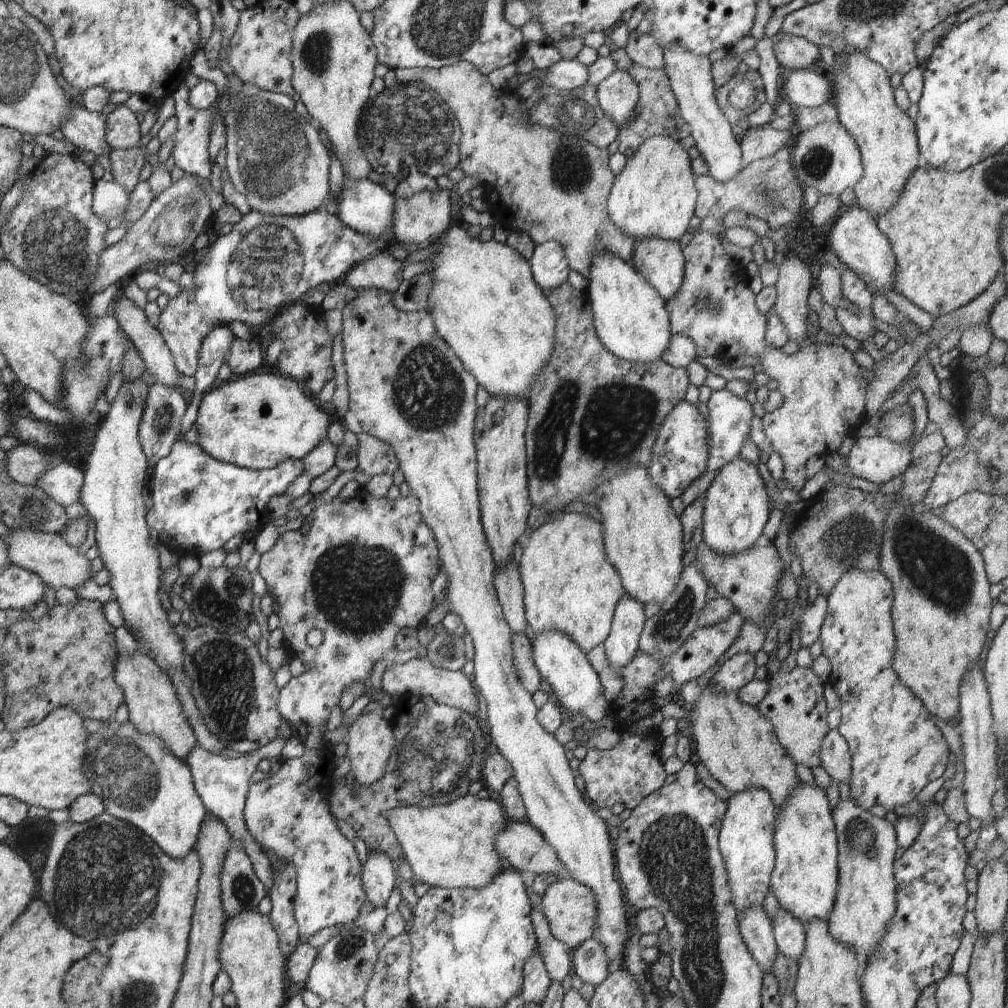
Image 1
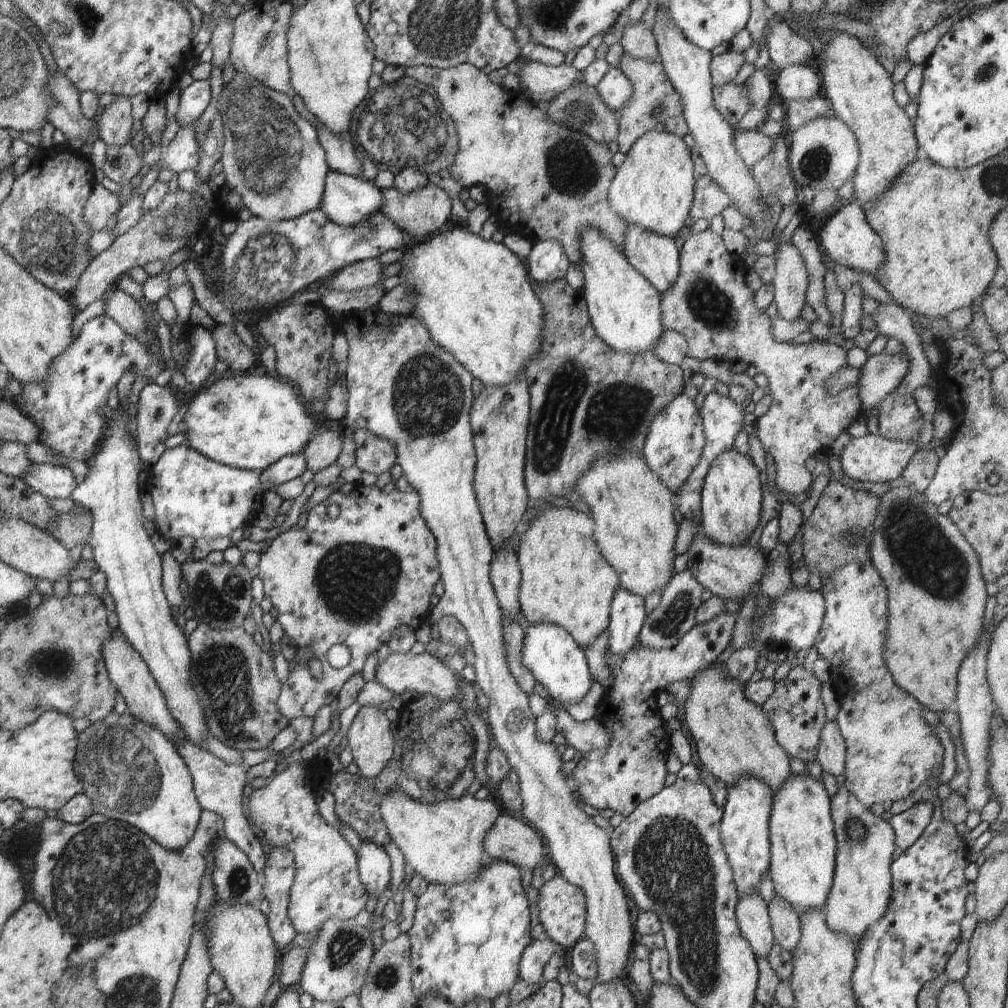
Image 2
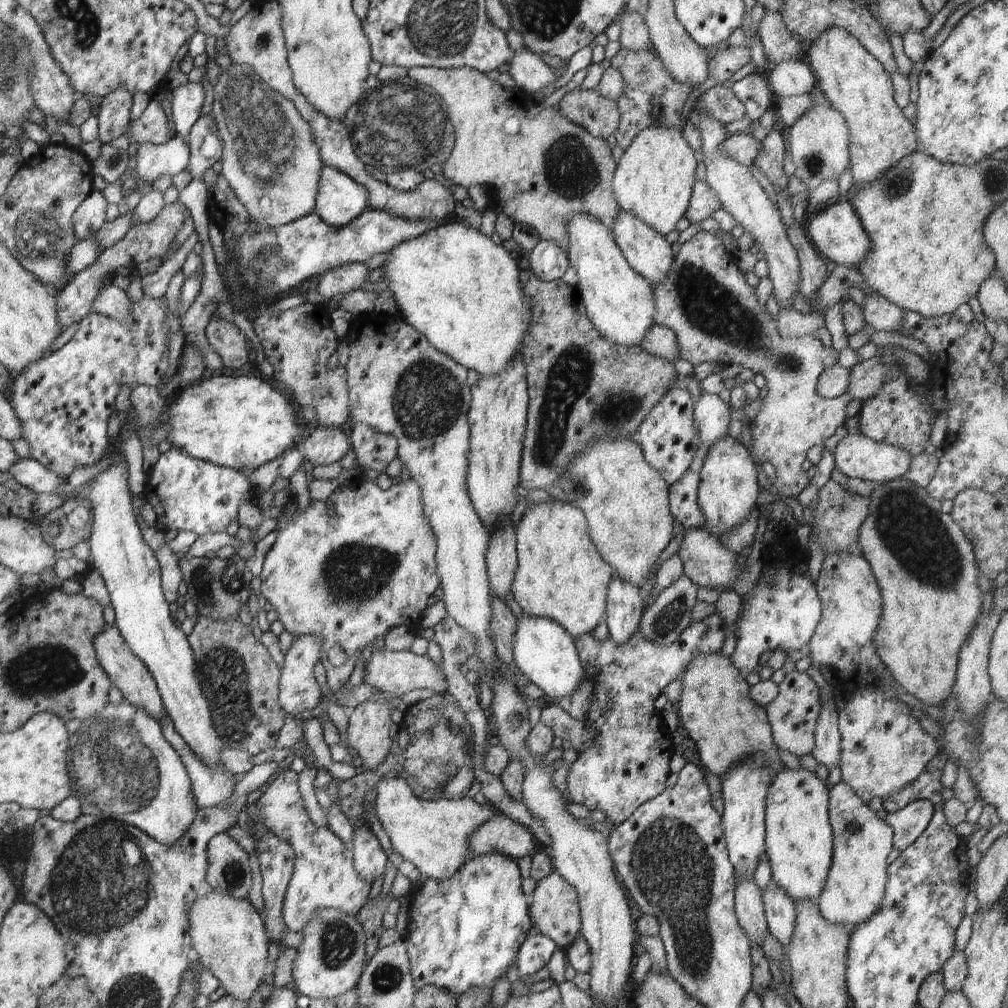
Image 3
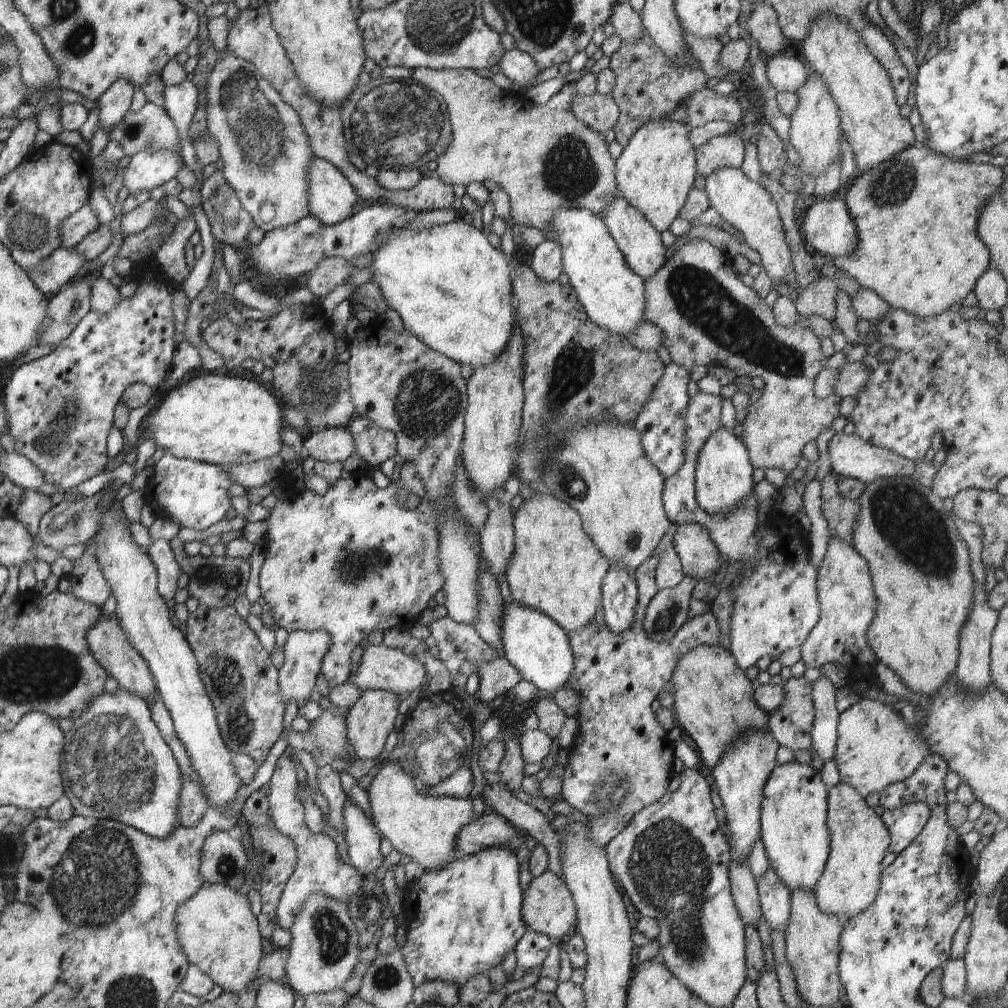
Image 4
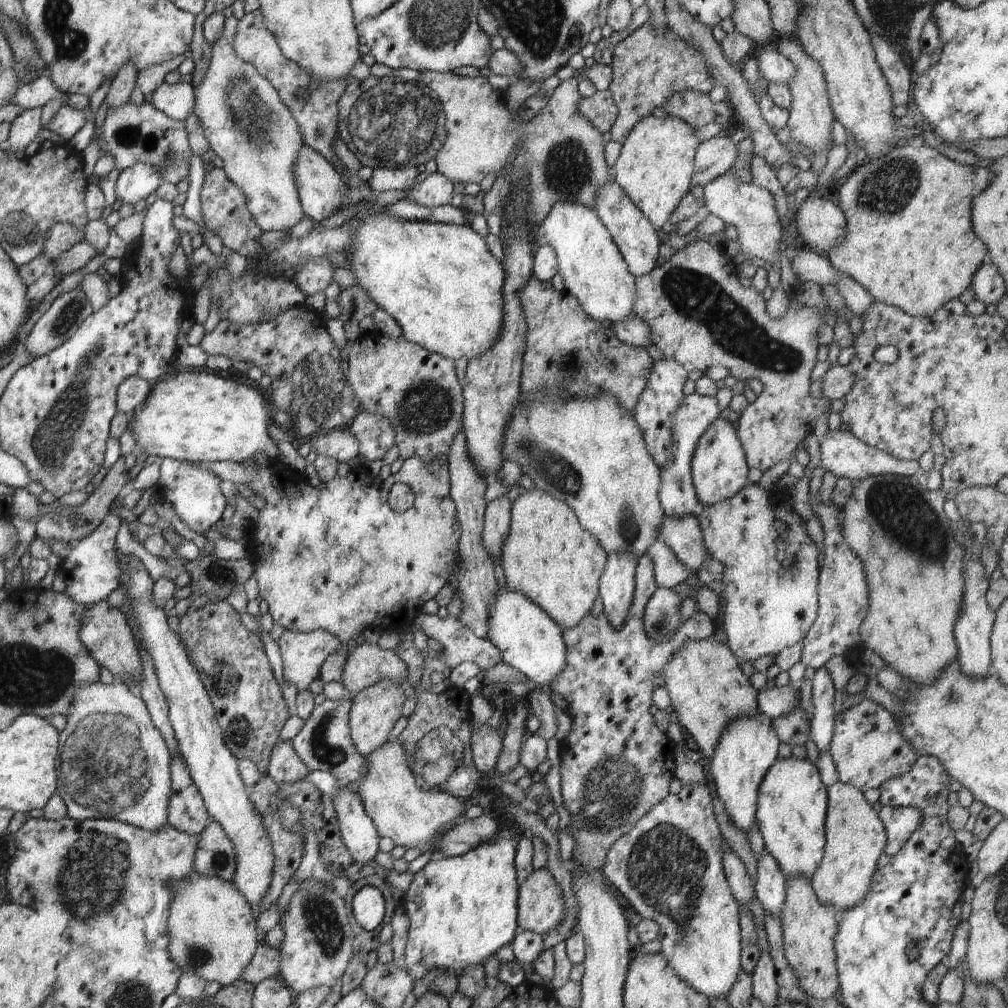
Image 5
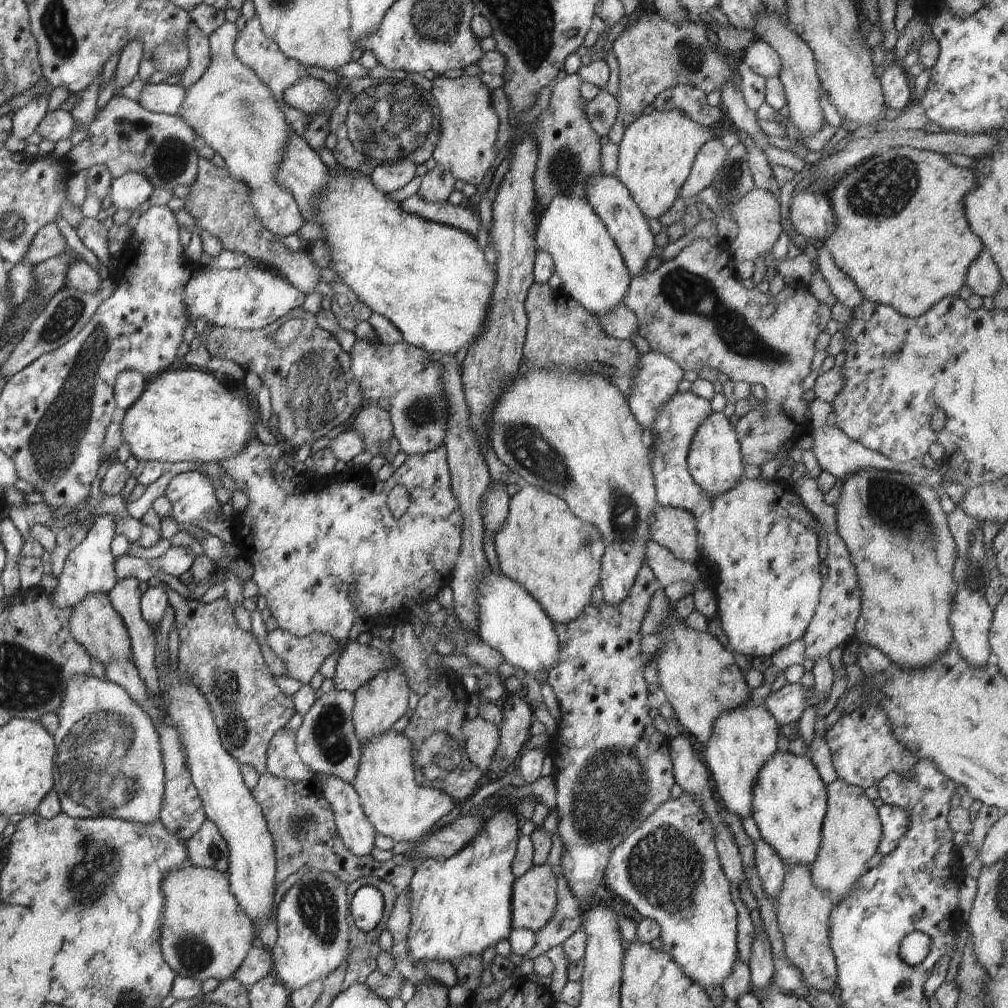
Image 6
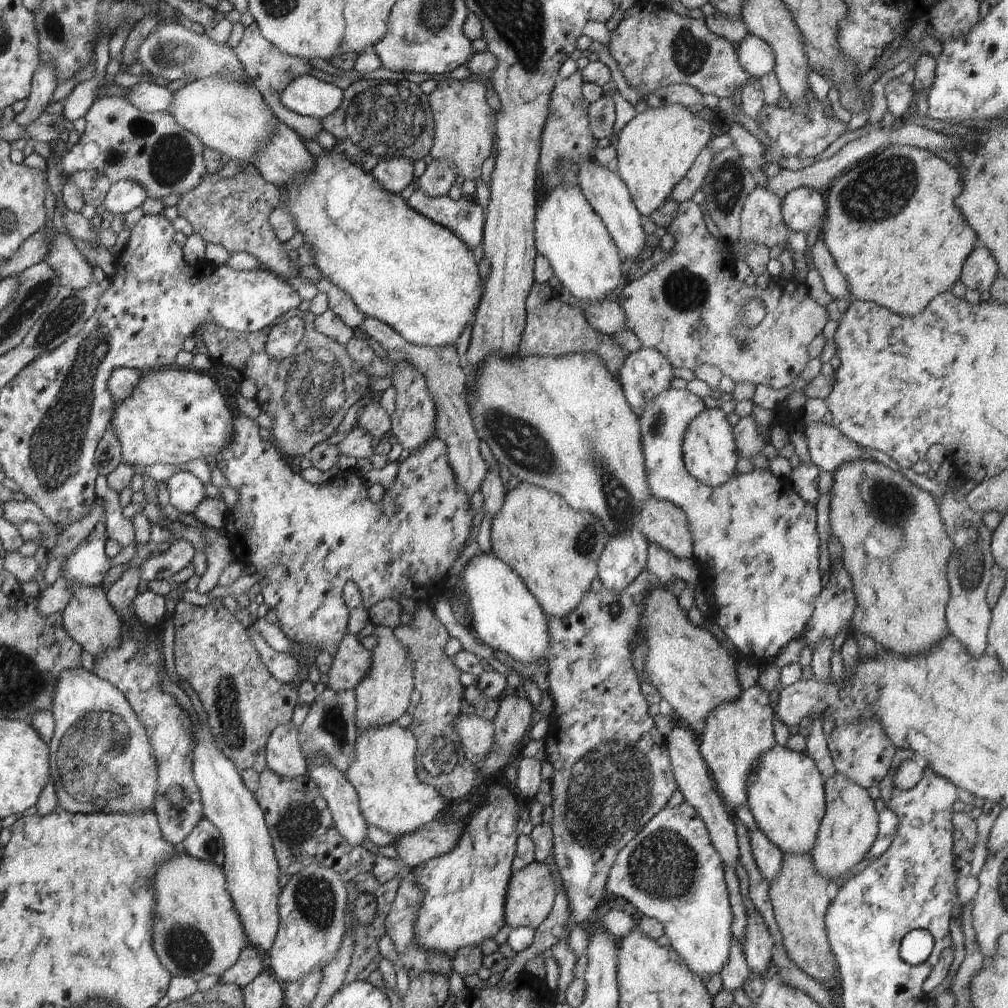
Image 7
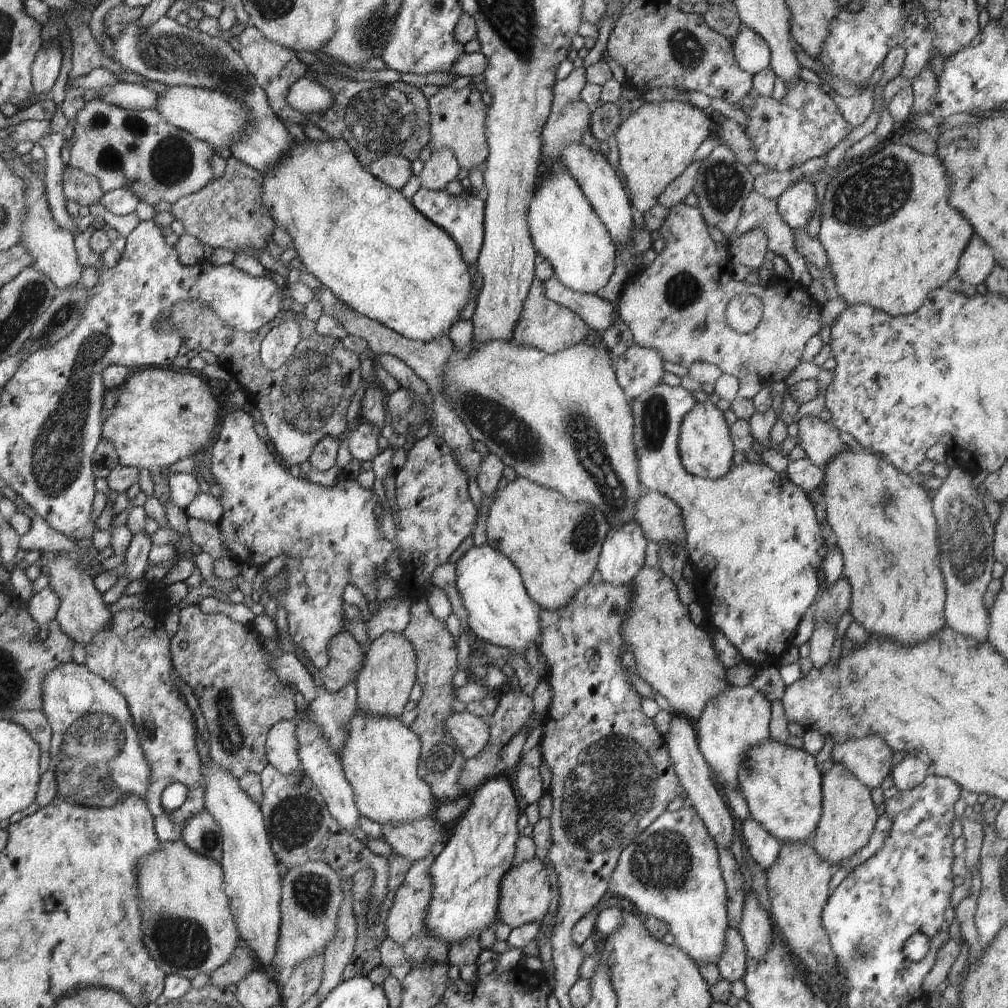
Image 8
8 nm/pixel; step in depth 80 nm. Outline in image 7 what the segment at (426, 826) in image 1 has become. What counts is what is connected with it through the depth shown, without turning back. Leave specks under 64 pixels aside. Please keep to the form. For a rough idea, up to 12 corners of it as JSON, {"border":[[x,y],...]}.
{"border":[[357,729],[345,777],[365,821],[392,834],[440,817],[416,777],[414,735]]}

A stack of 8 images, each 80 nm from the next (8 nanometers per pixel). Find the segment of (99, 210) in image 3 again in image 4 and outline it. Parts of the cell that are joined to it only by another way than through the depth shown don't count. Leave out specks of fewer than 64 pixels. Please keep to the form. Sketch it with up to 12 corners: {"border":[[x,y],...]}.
{"border":[[86,203],[59,228],[59,246],[73,249],[100,226]]}

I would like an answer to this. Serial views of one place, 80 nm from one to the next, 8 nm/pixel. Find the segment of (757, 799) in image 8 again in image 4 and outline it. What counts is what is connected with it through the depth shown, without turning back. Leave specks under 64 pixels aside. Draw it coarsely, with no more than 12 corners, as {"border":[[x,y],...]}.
{"border":[[776,764],[760,836],[789,888],[814,890],[830,854],[819,771]]}

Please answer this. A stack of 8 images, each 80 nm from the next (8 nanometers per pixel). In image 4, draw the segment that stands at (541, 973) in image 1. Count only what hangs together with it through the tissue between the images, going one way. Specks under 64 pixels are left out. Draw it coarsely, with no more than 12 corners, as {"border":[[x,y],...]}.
{"border":[[526,931],[513,948],[526,973],[537,971],[553,942]]}

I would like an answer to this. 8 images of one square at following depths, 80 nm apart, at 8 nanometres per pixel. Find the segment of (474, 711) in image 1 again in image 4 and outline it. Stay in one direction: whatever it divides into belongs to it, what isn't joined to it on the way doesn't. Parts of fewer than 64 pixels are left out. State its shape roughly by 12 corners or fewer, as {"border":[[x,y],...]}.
{"border":[[367,646],[348,681],[362,692],[413,692],[423,660],[407,650]]}

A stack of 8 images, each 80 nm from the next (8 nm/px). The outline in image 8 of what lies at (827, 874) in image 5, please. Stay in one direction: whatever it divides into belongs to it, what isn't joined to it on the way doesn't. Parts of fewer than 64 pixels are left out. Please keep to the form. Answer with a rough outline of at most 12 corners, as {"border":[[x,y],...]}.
{"border":[[834,763],[822,774],[812,834],[836,866],[868,844],[878,814],[871,789]]}

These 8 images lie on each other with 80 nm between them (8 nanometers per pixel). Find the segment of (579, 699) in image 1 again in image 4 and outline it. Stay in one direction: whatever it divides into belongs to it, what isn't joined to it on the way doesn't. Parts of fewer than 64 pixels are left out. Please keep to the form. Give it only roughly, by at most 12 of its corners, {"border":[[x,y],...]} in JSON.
{"border":[[505,602],[502,656],[548,696],[574,655],[554,619]]}

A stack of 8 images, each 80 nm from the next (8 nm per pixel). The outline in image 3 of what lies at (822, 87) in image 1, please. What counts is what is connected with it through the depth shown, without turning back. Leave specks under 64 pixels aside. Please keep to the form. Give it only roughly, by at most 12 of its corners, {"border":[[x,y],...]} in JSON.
{"border":[[803,58],[771,64],[771,90],[780,97],[807,94],[816,86]]}

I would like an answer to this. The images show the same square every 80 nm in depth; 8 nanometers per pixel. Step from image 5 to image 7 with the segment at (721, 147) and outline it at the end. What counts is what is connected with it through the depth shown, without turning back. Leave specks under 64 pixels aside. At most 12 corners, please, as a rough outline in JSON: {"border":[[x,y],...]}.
{"border":[[704,147],[667,200],[690,201],[716,153]]}

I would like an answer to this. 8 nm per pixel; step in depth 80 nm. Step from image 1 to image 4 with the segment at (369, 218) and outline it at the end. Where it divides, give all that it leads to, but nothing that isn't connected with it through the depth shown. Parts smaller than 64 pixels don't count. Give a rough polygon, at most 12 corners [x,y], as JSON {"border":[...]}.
{"border":[[323,158],[307,172],[308,210],[325,225],[350,216],[357,194]]}

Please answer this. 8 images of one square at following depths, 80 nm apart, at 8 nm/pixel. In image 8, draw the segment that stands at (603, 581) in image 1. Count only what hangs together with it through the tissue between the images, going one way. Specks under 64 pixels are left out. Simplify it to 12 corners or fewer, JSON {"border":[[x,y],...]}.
{"border":[[517,476],[486,544],[556,610],[590,581],[610,524]]}

